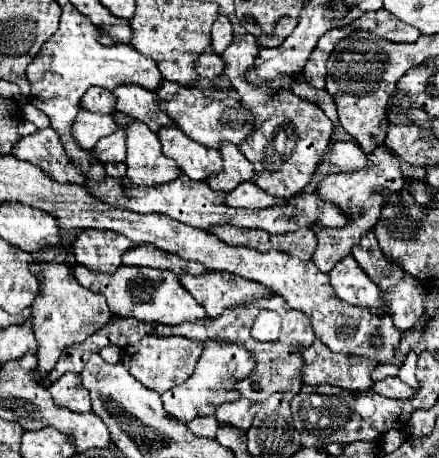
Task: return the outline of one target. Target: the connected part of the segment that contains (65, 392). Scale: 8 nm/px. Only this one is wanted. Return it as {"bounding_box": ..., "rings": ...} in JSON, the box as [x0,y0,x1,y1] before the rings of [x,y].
{"bounding_box":[48,373,90,411],"rings":[[[64,373],[58,381],[54,381],[50,387],[48,387],[52,399],[56,405],[60,407],[68,407],[70,411],[90,411],[90,391],[86,391],[86,387],[82,387],[80,383],[80,375],[78,373]]]}

